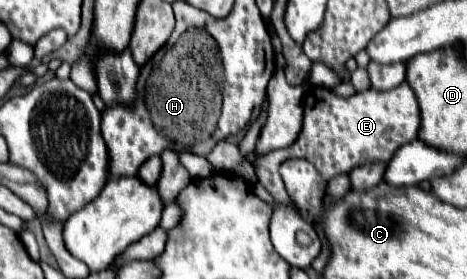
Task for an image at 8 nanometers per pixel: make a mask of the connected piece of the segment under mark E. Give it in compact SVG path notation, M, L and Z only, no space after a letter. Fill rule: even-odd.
M404 81L390 91L366 89L348 99L334 95L330 89L314 87L304 97L304 127L294 141L294 145L286 149L276 149L274 153L266 153L256 161L258 183L268 189L276 201L290 203L290 197L282 185L282 177L278 173L282 161L286 159L306 159L314 163L324 181L340 173L350 173L358 165L374 163L374 161L390 161L394 151L418 137L420 129L420 109L412 87Z

